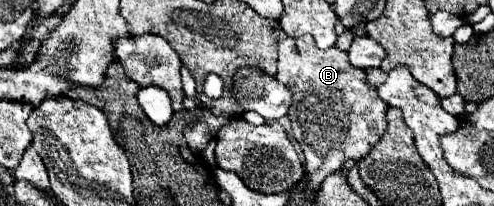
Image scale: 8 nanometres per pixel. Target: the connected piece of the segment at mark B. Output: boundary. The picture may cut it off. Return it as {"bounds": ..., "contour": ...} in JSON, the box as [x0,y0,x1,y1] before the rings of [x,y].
{"bounds":[277,24,387,190],"contour":[[[277,24],[277,36],[279,36],[279,58],[277,58],[277,80],[283,82],[291,94],[293,94],[293,106],[289,110],[293,136],[301,144],[305,154],[305,174],[309,180],[311,190],[317,190],[321,182],[343,168],[343,162],[347,158],[361,160],[369,154],[369,150],[381,140],[383,132],[387,130],[387,102],[383,102],[377,96],[377,88],[367,82],[365,70],[359,70],[349,64],[347,52],[339,48],[319,50],[315,46],[315,40],[311,36],[299,36],[299,38],[287,38],[283,30]]]}

